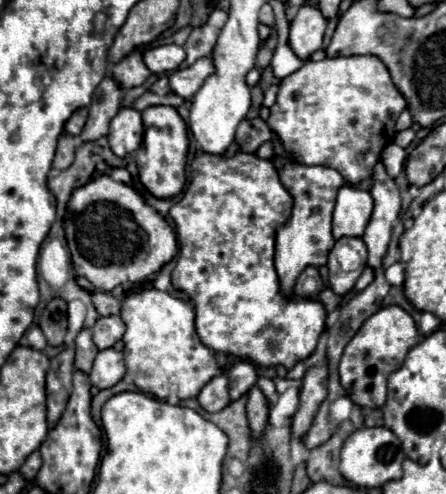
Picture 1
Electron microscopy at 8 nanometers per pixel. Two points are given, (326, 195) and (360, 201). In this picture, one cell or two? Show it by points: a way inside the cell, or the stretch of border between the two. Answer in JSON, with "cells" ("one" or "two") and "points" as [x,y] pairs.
{"cells":"two","points":[[337,241],[332,234],[332,220],[340,188],[351,186],[356,187],[358,190],[370,191]]}

